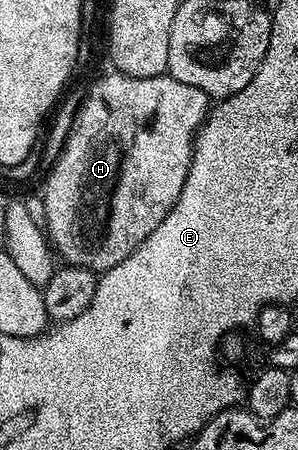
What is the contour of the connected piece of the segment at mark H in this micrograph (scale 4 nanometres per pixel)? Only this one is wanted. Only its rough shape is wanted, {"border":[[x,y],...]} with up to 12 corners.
{"border":[[92,83],[43,185],[47,240],[99,275],[161,227],[209,98]]}

